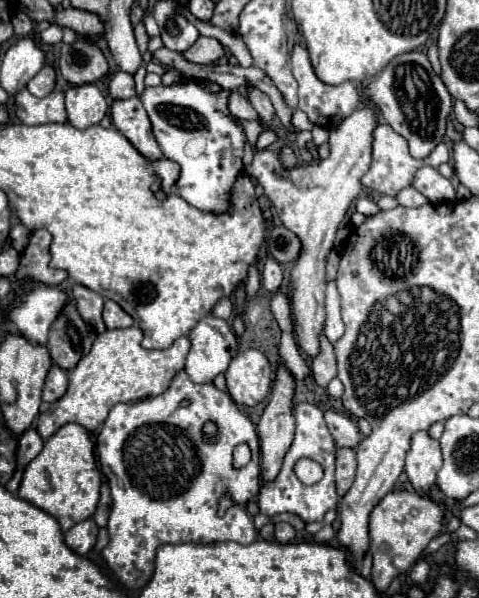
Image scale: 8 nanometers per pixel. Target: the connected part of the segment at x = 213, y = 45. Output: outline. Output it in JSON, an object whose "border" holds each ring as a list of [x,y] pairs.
{"border":[[[199,37],[183,55],[183,59],[187,59],[189,63],[197,63],[197,65],[211,65],[217,59],[223,57],[223,45],[217,39],[211,37]]]}

